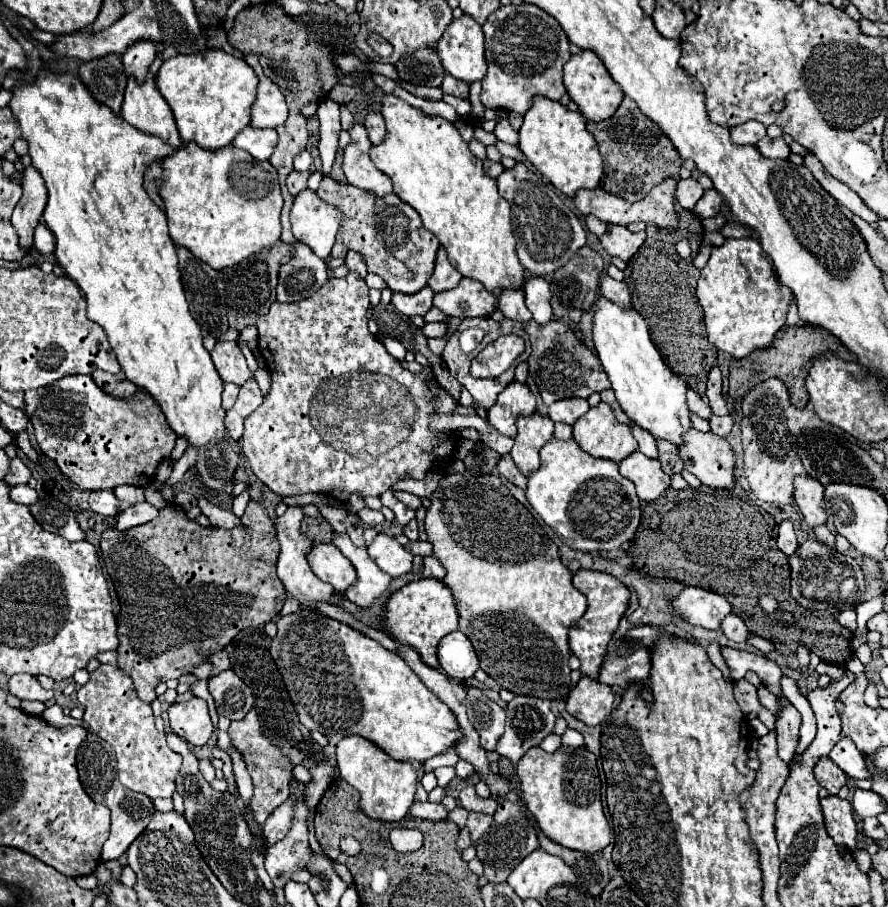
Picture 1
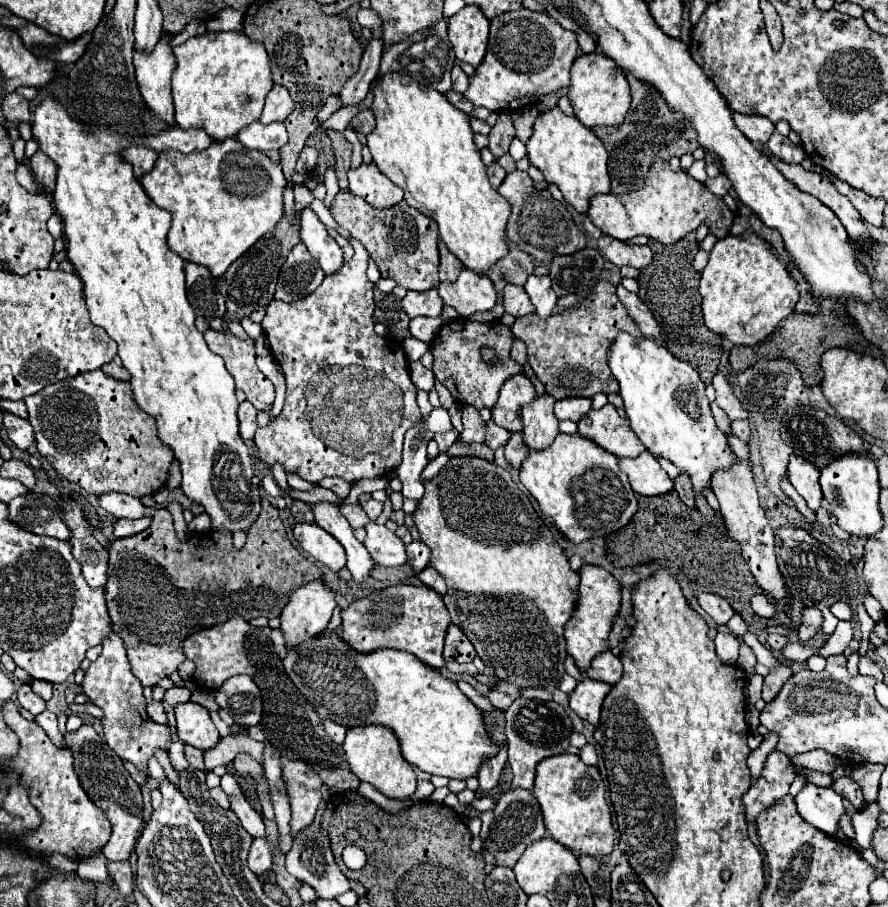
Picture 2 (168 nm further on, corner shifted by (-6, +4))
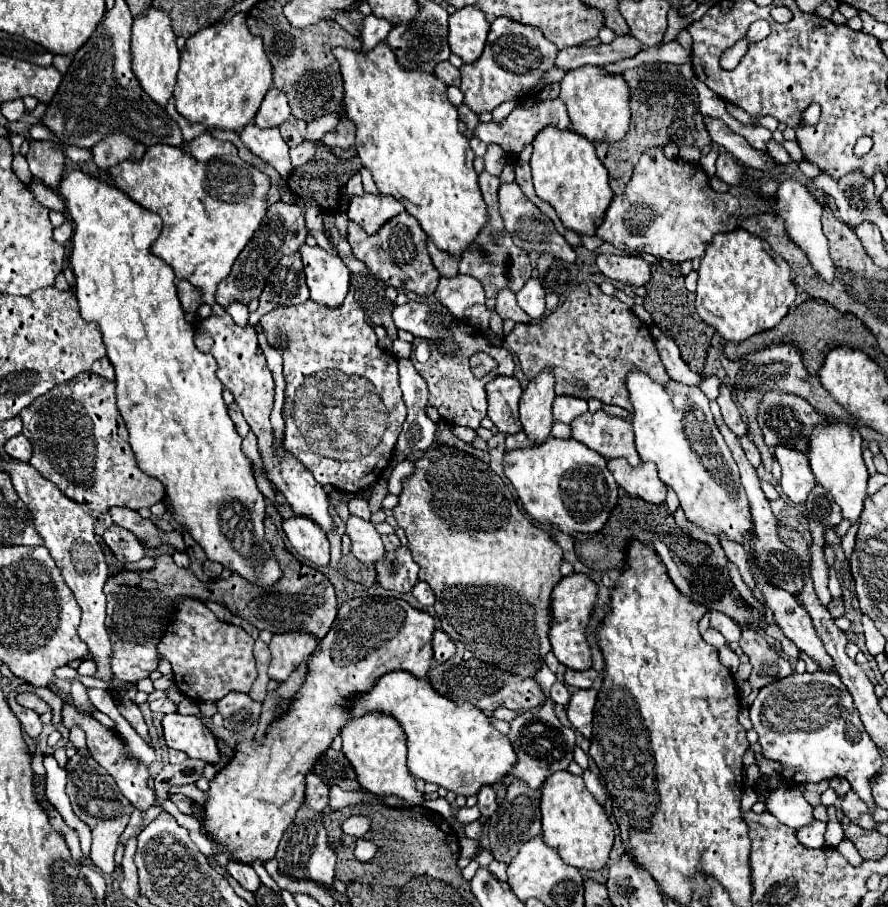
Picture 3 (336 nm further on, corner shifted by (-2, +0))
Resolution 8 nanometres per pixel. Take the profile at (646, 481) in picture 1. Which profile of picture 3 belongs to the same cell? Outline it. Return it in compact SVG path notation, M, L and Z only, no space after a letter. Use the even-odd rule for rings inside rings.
M611 459L607 461L607 469L613 473L617 485L623 487L629 495L653 505L665 501L667 487L657 477L655 463L641 463L639 467L631 467L625 459Z

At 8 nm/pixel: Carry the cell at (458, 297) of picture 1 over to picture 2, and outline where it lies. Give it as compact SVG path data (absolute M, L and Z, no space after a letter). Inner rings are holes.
M463 269L455 283L441 283L441 299L451 305L461 317L469 317L477 311L489 311L497 303L497 293L489 277L479 277L469 269Z

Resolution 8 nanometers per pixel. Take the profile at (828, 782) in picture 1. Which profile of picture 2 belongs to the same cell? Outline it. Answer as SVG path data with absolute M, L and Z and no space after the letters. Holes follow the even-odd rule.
M839 777L839 779L835 779L833 781L833 791L837 791L841 797L845 797L845 799L849 799L853 805L855 805L855 809L861 809L863 807L863 795L861 795L861 789L859 789L859 785L851 779L851 777Z

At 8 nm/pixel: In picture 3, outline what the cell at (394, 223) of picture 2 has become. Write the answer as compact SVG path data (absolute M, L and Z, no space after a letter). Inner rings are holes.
M401 213L395 219L391 219L391 223L385 223L379 229L379 235L363 235L363 231L359 231L359 227L355 227L355 223L349 221L349 237L347 237L353 255L363 261L381 281L385 281L391 287L403 287L407 291L413 291L417 295L431 295L439 283L439 271L435 271L431 257L427 253L427 235L423 233L423 229L419 227L417 219Z

